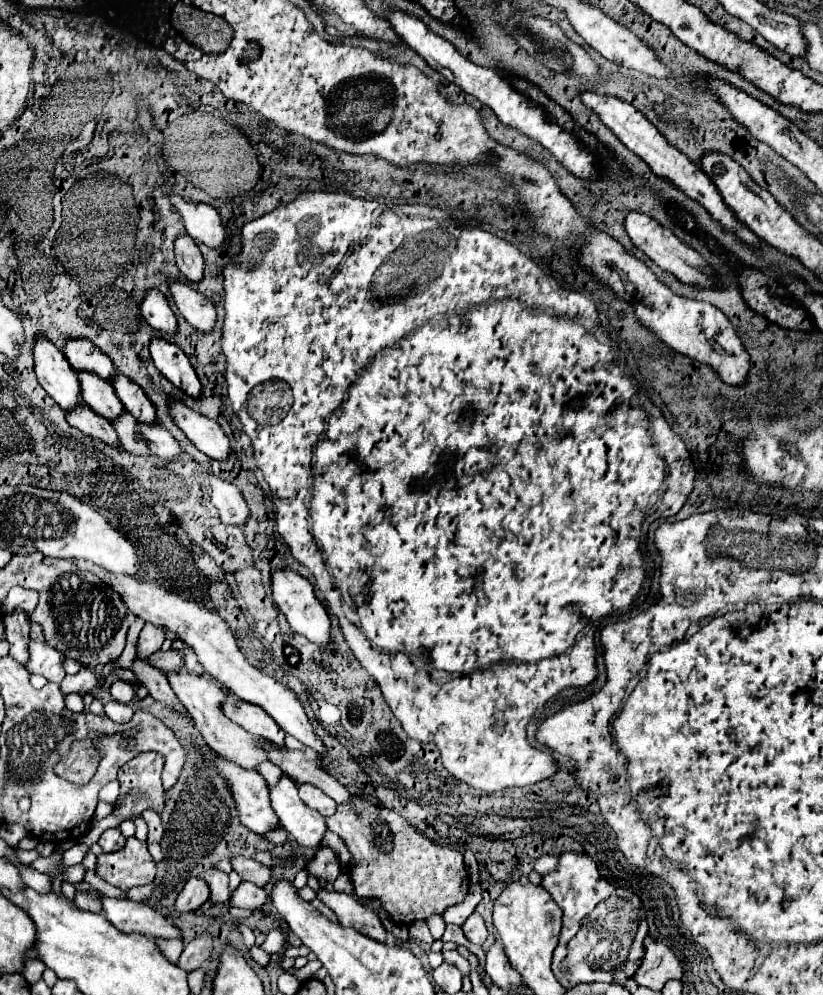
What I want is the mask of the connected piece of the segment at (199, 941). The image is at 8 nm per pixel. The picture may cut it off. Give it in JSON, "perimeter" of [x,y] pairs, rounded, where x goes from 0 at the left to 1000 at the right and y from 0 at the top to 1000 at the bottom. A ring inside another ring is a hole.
{"perimeter":[[[245,938],[243,942],[238,942],[224,950],[224,956],[216,964],[216,972],[226,974],[226,976],[236,976],[255,962],[255,958],[258,958],[258,940]]]}

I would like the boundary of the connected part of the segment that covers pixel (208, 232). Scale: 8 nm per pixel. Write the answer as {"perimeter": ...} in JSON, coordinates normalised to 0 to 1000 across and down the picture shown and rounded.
{"perimeter":[[[209,196],[207,200],[224,220],[226,234],[238,244],[245,244],[258,250],[275,250],[277,234],[260,208],[248,206],[248,204],[233,204],[233,202],[214,198],[214,196]]]}

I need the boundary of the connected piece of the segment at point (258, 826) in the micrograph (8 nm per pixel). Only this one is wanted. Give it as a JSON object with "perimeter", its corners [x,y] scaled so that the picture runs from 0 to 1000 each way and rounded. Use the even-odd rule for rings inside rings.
{"perimeter":[[[265,761],[265,771],[267,771],[267,779],[277,781],[277,787],[282,787],[292,825],[301,833],[323,841],[323,837],[343,831],[338,819],[330,815],[326,789],[313,775],[292,773],[289,769],[272,765],[267,761]]]}

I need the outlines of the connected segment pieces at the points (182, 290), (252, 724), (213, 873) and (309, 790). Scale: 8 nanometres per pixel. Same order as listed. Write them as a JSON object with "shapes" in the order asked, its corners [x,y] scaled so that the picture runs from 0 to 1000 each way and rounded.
{"shapes":[[[[207,280],[207,292],[211,296],[216,313],[224,317],[224,321],[243,335],[255,335],[262,327],[262,311],[260,307],[233,288],[209,282]]],[[[277,698],[275,709],[272,709],[272,717],[284,727],[296,731],[301,737],[313,739],[313,741],[323,741],[328,745],[335,745],[335,749],[345,749],[345,735],[316,711]]],[[[253,873],[245,877],[245,883],[255,891],[255,906],[260,912],[277,906],[279,893],[277,893],[277,879],[275,877],[270,877],[265,873]]],[[[367,787],[365,791],[365,803],[382,815],[386,815],[394,821],[403,821],[408,817],[408,805],[403,805],[394,795],[384,793],[382,789]]]]}

